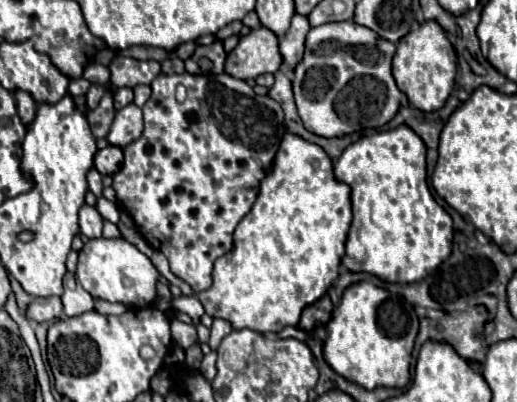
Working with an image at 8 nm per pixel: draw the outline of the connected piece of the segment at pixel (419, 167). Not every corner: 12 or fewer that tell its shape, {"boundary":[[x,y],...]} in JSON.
{"boundary":[[399,126],[357,140],[341,260],[413,284],[449,258],[425,144]]}

